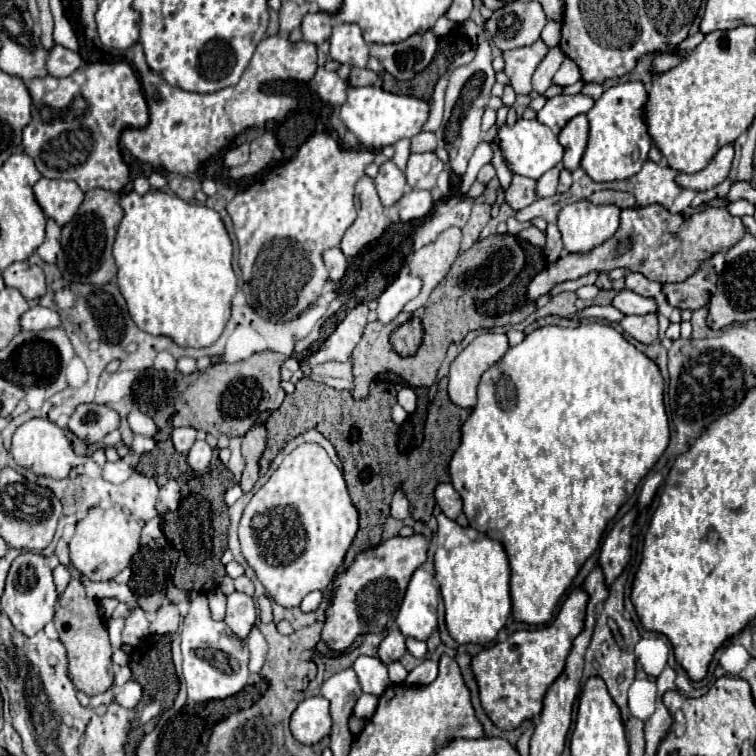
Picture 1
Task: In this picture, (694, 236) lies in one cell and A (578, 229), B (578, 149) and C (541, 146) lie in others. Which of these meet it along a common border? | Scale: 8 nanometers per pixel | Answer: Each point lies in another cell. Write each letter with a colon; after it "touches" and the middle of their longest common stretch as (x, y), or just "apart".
A: touches (611, 236)
B: apart
C: apart

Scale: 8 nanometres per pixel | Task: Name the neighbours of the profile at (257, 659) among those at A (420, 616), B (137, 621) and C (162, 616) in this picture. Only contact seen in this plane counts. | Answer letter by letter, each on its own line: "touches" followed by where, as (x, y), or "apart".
A: apart
B: apart
C: apart

